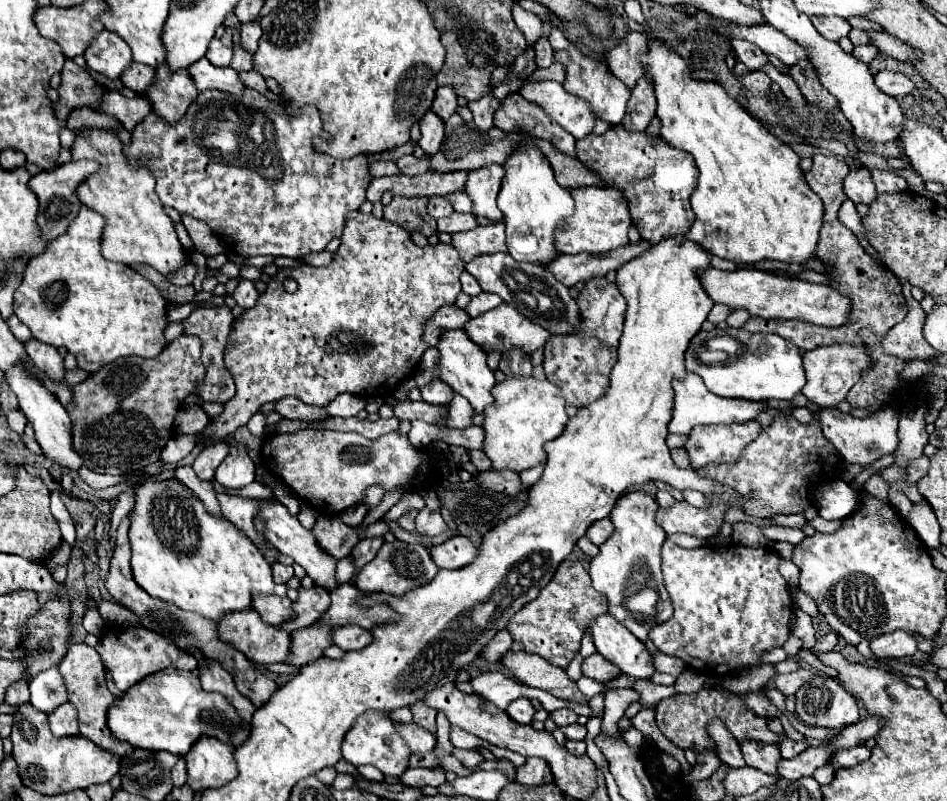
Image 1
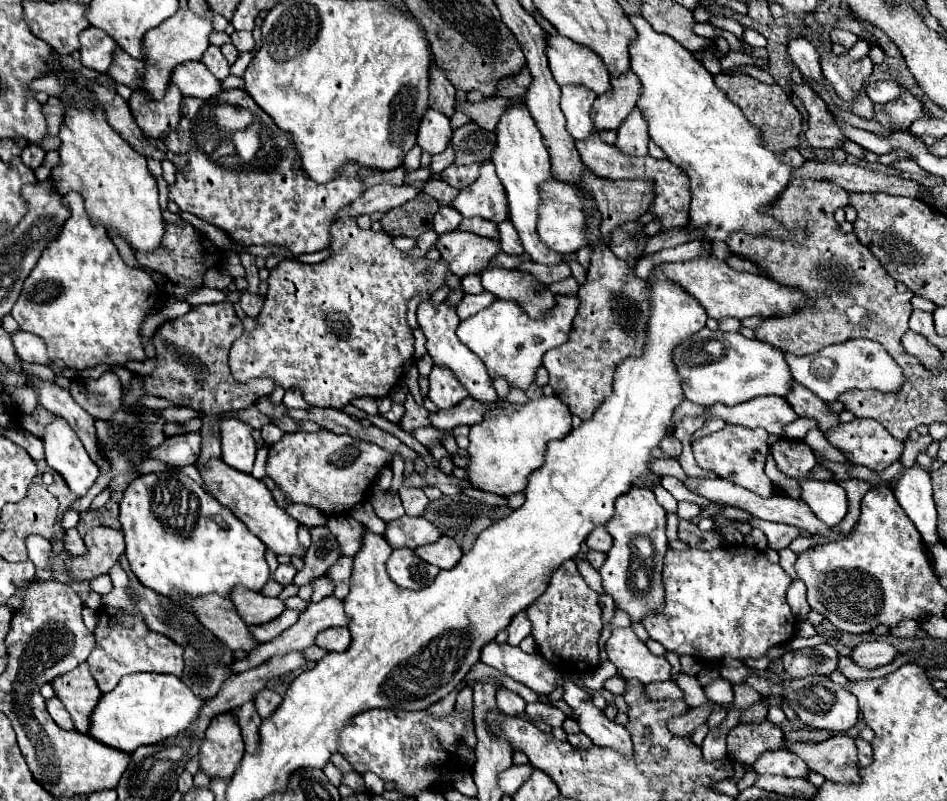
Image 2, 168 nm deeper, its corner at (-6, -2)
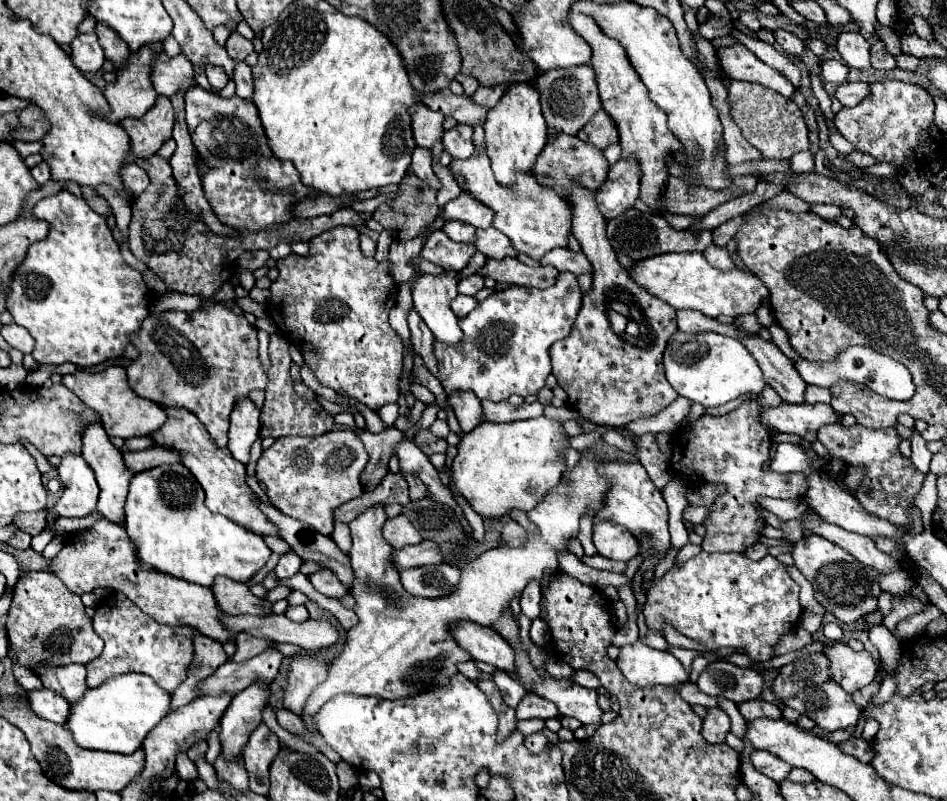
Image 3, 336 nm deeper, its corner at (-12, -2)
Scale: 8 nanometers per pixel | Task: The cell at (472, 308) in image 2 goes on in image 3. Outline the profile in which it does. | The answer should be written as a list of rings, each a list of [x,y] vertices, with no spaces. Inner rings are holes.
[[[459,294],[455,300],[451,300],[451,310],[455,312],[457,318],[467,316],[475,306],[477,306],[477,300],[475,300],[473,296],[463,296],[463,294]]]

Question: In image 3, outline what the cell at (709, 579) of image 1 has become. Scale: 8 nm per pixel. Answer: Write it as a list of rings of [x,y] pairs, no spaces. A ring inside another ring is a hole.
[[[701,552],[695,558],[687,560],[681,566],[671,568],[659,582],[655,582],[647,594],[647,604],[643,608],[647,626],[651,630],[663,632],[663,620],[667,620],[683,636],[703,644],[707,650],[717,648],[741,648],[751,660],[765,662],[771,658],[773,646],[779,638],[799,624],[801,606],[799,606],[799,586],[789,576],[783,562],[773,556],[761,560],[749,560],[745,554],[727,552],[727,554],[709,554]]]

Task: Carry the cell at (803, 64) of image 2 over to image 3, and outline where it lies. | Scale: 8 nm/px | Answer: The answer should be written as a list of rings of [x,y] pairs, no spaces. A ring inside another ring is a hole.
[[[777,28],[777,30],[773,30],[773,36],[775,36],[777,44],[779,44],[787,54],[791,54],[791,56],[799,56],[799,54],[805,52],[805,44],[803,44],[803,40],[797,38],[793,32]]]

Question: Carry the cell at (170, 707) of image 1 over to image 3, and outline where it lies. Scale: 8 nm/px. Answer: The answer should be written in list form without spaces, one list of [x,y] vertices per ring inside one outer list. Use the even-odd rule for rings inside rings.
[[[123,674],[105,680],[97,688],[89,688],[77,704],[71,704],[65,728],[73,734],[77,746],[87,750],[107,750],[119,754],[131,754],[141,748],[143,738],[167,716],[171,694],[163,692],[151,676]]]

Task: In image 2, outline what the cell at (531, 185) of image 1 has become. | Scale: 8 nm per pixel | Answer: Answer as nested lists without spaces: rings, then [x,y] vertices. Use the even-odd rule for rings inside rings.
[[[513,106],[509,108],[509,112],[505,112],[505,116],[501,116],[501,122],[497,124],[497,148],[491,160],[507,192],[511,222],[519,234],[519,240],[525,252],[531,256],[531,260],[539,264],[551,266],[551,264],[561,262],[561,260],[551,260],[551,250],[545,248],[545,244],[541,244],[537,236],[537,210],[541,204],[541,184],[555,180],[555,178],[551,174],[549,152],[543,144],[543,136],[525,106],[519,106],[519,108]]]

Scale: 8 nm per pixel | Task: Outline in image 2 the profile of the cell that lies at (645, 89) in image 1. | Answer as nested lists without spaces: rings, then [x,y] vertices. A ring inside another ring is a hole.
[[[633,108],[633,112],[623,120],[621,128],[617,130],[617,142],[627,156],[645,156],[647,154],[647,142],[649,142],[649,124],[639,108]]]

